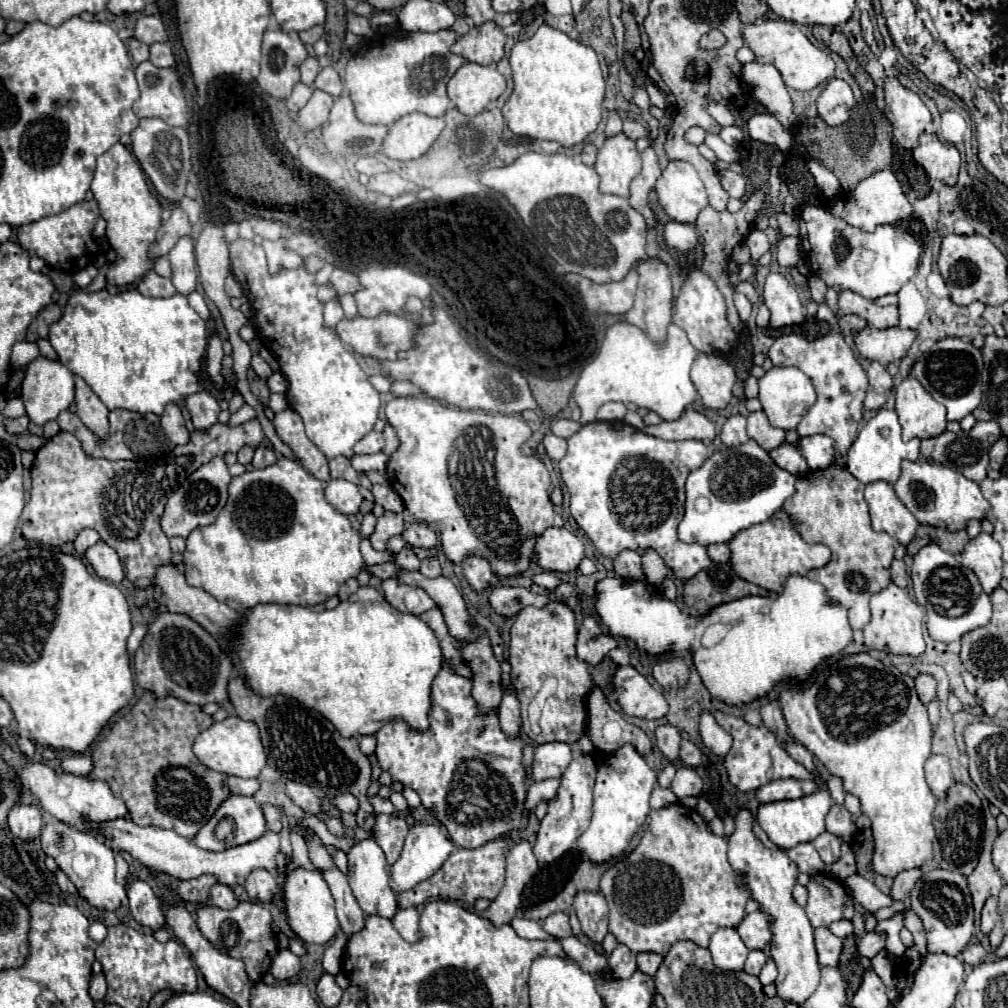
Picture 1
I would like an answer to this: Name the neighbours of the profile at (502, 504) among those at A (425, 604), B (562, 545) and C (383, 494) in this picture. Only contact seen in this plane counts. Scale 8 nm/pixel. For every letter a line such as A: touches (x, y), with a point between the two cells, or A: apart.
A: apart
B: touches (539, 535)
C: touches (398, 495)

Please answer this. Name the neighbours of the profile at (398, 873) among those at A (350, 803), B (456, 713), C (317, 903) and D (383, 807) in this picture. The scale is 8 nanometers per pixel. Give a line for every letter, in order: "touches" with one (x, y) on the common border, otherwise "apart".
A: apart
B: touches (448, 835)
C: apart
D: apart

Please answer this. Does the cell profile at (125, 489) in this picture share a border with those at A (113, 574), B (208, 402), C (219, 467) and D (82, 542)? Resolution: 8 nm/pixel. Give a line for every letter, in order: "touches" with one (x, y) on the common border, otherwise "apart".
A: touches (117, 555)
B: touches (206, 427)
C: touches (175, 491)
D: touches (91, 529)

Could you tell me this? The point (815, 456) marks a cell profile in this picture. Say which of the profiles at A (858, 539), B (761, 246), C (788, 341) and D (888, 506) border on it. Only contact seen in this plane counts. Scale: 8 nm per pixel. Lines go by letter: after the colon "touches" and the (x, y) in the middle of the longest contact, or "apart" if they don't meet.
A: touches (822, 468)
B: apart
C: touches (829, 437)
D: apart

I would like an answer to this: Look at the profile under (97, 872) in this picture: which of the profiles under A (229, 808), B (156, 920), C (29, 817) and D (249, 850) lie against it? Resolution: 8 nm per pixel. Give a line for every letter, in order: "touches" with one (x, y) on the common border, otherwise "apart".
A: apart
B: touches (126, 895)
C: touches (41, 828)
D: touches (100, 840)

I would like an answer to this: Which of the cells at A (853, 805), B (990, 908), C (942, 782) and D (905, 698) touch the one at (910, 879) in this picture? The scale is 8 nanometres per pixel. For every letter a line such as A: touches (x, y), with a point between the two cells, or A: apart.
A: apart
B: apart
C: apart
D: touches (907, 869)

